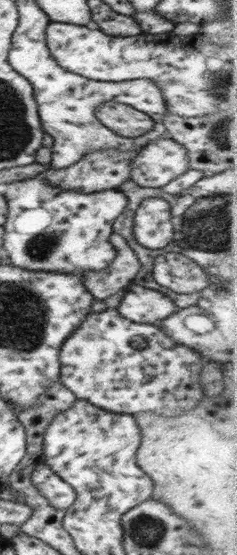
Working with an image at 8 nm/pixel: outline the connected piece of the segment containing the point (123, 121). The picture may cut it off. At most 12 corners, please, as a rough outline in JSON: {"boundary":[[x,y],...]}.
{"boundary":[[115,100],[98,105],[106,128],[125,138],[153,127],[146,113]]}

